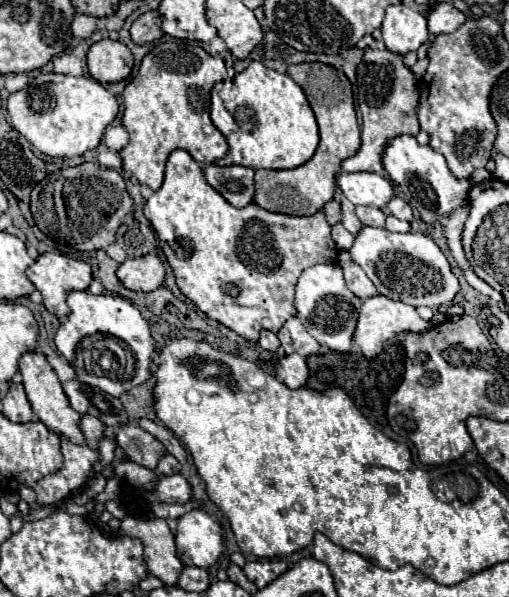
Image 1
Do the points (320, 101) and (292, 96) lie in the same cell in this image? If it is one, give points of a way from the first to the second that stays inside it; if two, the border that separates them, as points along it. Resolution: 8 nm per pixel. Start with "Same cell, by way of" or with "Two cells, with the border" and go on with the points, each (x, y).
Two cells, with the border (259, 169), (283, 170), (298, 168), (298, 166), (308, 162), (318, 149), (319, 126), (316, 122), (314, 111), (302, 88), (287, 73)

